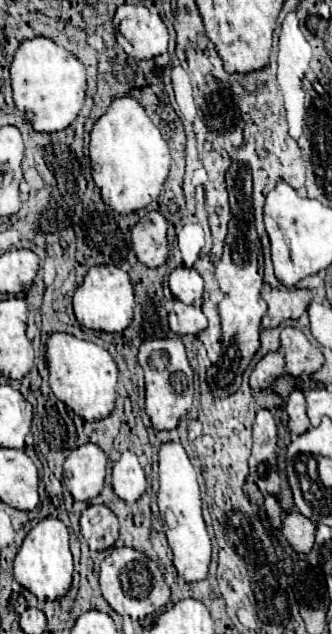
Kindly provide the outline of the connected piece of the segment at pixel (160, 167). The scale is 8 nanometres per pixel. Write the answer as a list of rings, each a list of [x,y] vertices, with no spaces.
[[[131,95],[115,97],[107,111],[97,119],[91,129],[89,157],[93,181],[101,191],[103,201],[117,213],[133,213],[155,201],[169,175],[171,163],[169,147],[159,127]]]

